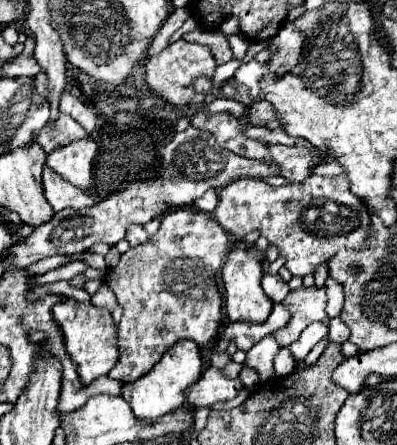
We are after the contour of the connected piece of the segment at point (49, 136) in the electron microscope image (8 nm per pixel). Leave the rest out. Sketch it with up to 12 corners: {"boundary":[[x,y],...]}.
{"boundary":[[60,114],[56,124],[40,130],[36,142],[44,154],[54,148],[86,140],[70,116]]}

